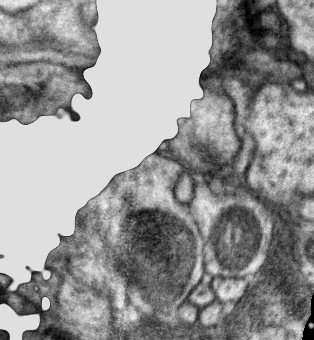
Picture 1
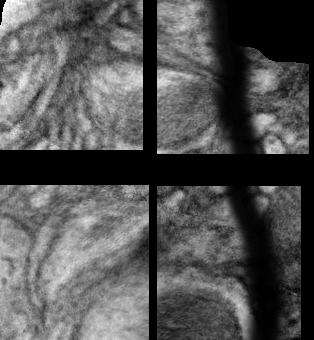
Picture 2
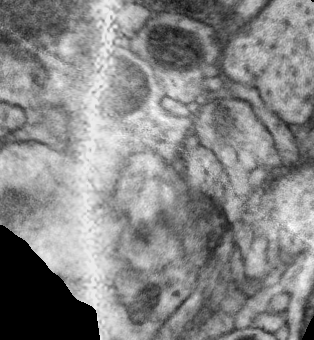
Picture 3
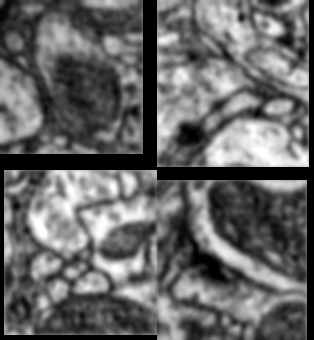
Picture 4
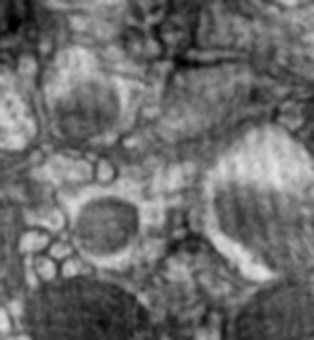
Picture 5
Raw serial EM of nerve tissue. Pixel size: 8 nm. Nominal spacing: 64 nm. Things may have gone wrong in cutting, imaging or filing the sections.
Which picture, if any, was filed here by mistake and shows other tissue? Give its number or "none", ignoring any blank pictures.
none

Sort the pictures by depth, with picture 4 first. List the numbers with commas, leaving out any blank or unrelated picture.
4, 2, 5, 3, 1

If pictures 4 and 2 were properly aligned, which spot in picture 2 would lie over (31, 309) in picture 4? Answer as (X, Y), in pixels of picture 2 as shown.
(301, 125)

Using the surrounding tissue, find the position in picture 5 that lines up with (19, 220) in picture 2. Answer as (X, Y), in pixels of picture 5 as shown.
(189, 26)

